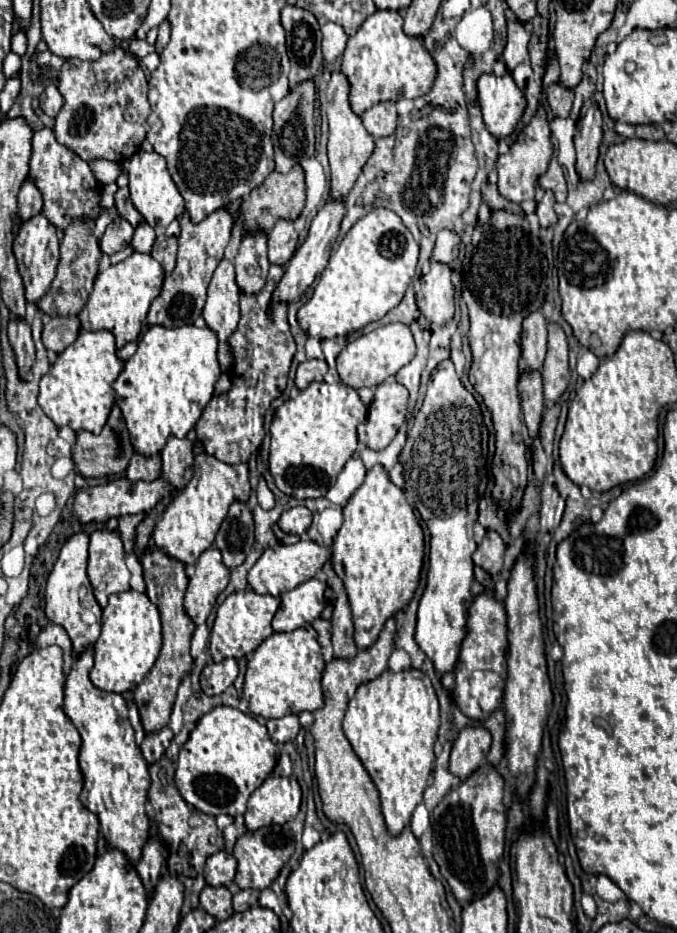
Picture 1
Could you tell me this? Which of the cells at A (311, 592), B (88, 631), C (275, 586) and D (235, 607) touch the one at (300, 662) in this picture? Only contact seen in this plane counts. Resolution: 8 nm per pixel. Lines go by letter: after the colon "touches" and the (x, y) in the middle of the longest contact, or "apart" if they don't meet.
A: touches (293, 629)
B: apart
C: apart
D: touches (261, 643)

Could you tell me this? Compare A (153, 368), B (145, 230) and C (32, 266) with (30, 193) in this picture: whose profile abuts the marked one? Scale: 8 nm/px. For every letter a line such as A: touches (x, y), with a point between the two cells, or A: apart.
A: apart
B: apart
C: touches (31, 216)

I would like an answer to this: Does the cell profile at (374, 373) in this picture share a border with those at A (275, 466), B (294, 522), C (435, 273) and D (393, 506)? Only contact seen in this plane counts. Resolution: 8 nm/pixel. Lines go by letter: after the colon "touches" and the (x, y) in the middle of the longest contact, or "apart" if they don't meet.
A: touches (347, 385)
B: apart
C: apart
D: apart

